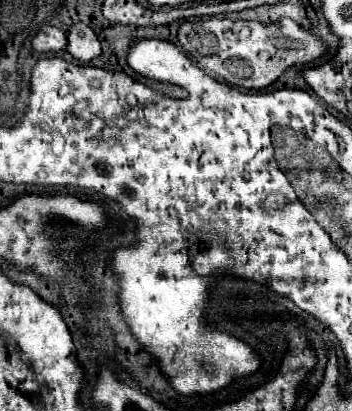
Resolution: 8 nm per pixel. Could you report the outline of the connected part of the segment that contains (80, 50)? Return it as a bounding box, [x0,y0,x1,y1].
[66,22,102,62]

